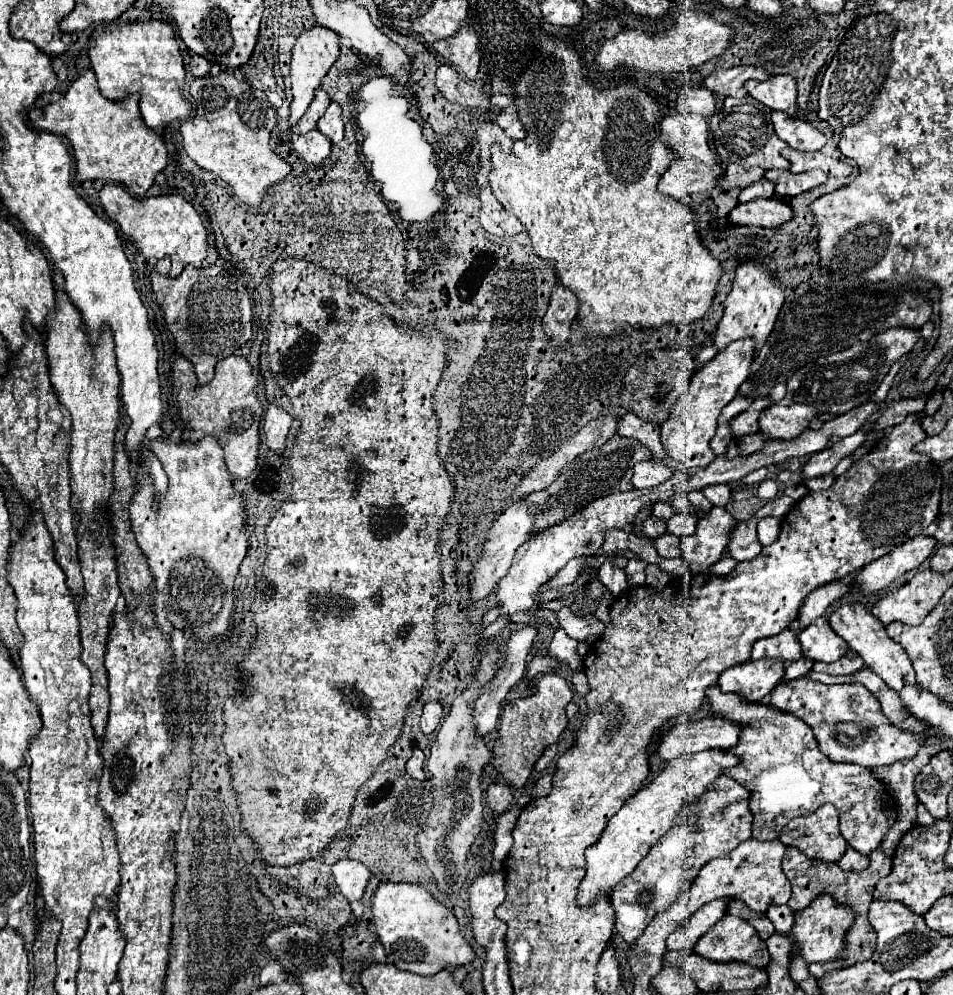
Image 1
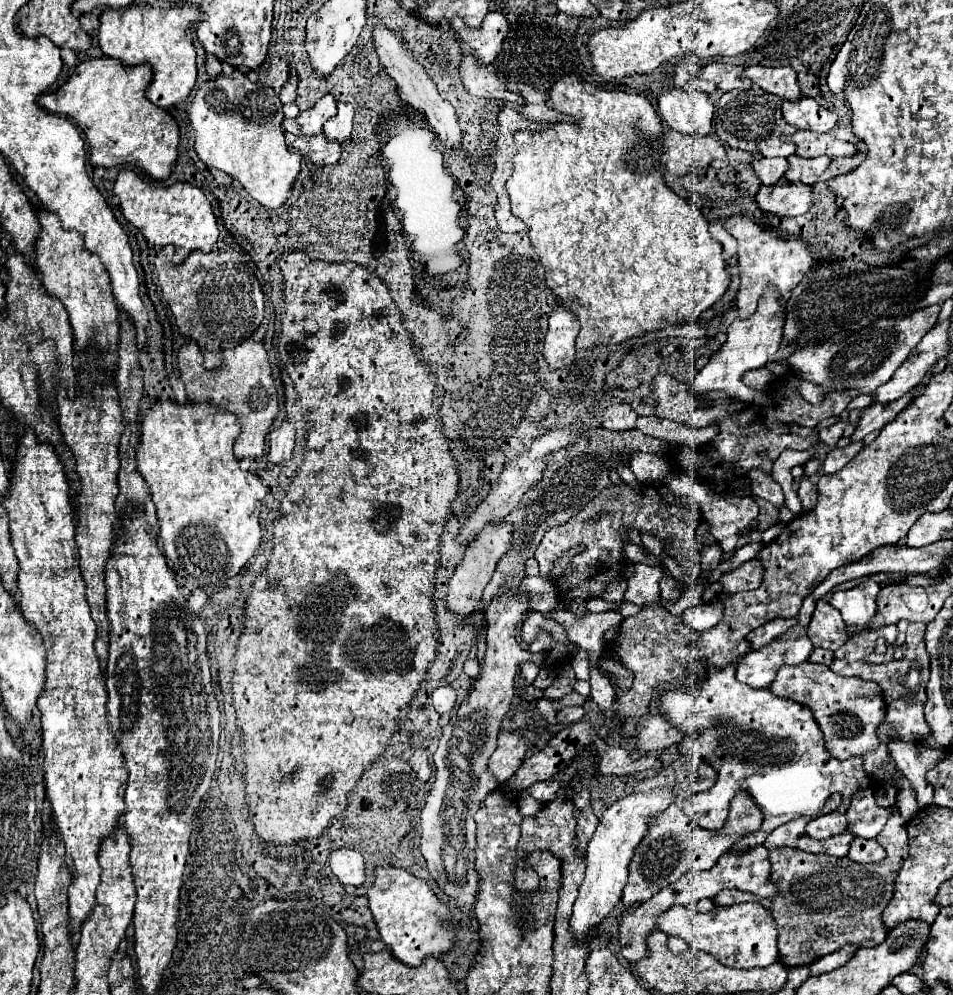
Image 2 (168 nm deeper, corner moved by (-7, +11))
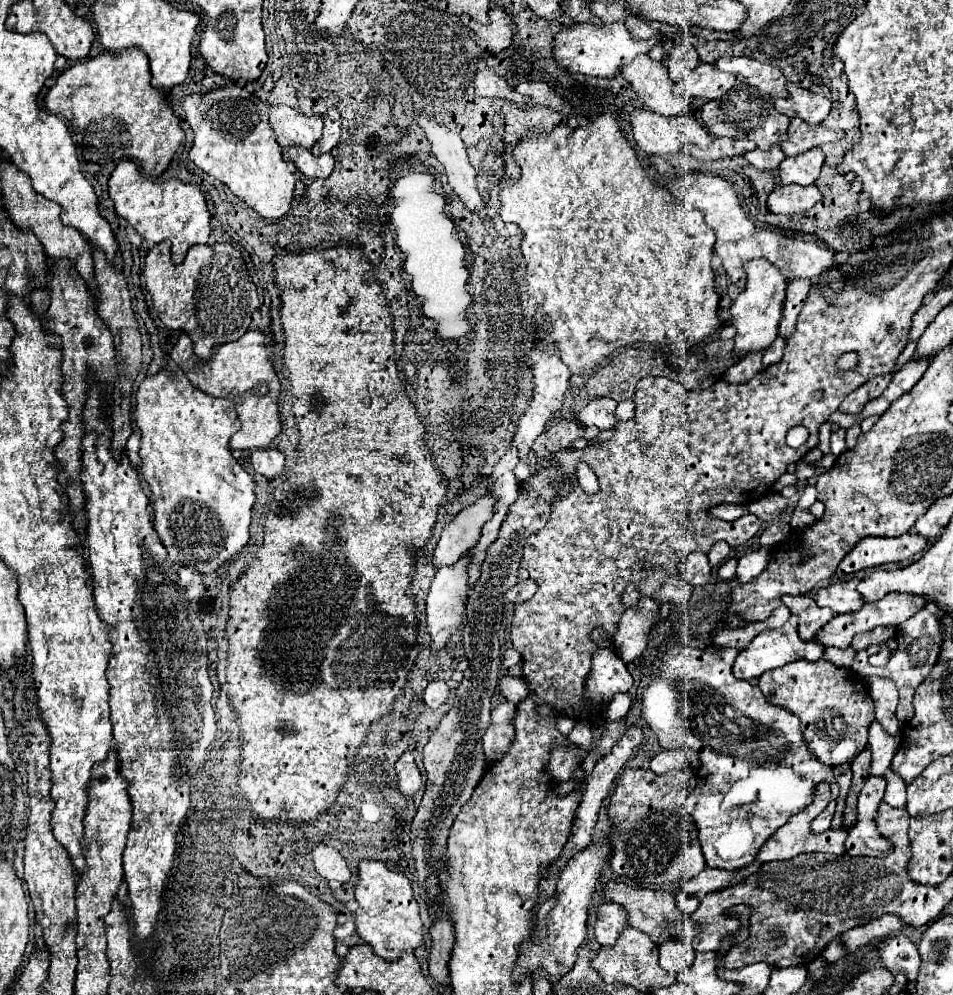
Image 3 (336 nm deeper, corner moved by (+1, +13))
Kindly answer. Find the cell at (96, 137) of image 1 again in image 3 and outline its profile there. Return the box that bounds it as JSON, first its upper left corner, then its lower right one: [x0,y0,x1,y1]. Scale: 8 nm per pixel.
[44,47,184,177]

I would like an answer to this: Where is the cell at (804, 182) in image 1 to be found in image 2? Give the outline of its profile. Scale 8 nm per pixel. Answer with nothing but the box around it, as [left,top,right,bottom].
[786,155,830,185]

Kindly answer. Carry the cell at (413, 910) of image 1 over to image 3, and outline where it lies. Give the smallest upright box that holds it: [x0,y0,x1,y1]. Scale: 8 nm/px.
[356,861,424,959]

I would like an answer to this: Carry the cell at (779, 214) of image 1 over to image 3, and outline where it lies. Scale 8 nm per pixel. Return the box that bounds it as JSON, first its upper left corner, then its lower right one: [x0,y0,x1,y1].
[768,185,822,215]

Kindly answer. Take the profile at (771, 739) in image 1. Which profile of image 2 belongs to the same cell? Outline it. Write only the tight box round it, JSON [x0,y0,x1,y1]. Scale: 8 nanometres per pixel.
[660,663,876,849]

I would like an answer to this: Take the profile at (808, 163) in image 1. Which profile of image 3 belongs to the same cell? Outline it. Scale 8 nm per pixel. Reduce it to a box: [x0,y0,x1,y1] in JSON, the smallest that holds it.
[780,117,838,155]

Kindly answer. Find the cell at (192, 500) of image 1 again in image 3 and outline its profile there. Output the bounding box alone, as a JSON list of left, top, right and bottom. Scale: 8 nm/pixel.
[136,369,254,571]

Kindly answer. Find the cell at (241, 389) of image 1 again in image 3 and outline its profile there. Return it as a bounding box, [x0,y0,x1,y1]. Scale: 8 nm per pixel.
[170,329,282,449]

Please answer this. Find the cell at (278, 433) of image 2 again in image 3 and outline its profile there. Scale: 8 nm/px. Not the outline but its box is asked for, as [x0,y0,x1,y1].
[250,449,284,479]

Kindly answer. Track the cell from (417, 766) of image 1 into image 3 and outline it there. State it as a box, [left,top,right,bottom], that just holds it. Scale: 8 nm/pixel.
[394,751,422,799]

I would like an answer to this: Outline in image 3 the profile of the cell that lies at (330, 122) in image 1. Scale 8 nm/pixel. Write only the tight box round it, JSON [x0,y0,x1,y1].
[312,109,340,157]

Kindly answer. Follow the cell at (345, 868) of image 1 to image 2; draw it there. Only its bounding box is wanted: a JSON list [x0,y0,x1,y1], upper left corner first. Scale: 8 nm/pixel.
[330,849,366,887]

